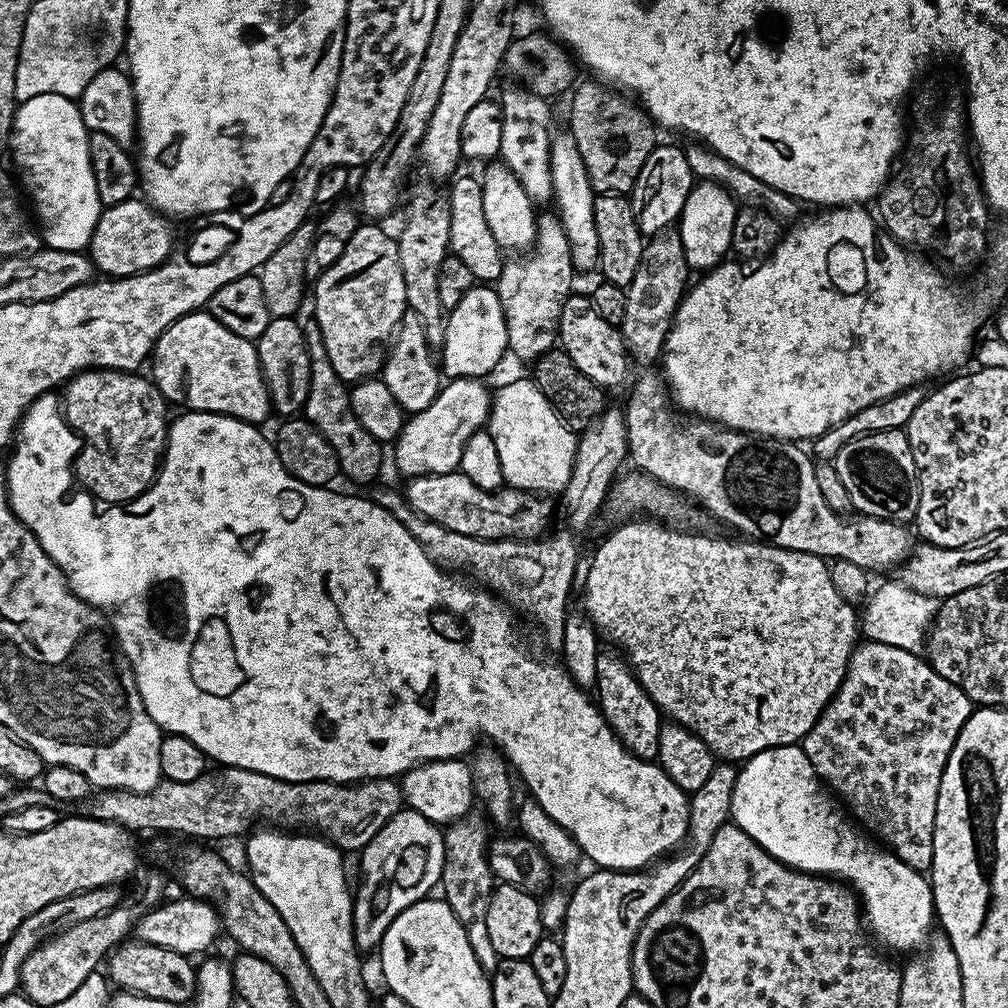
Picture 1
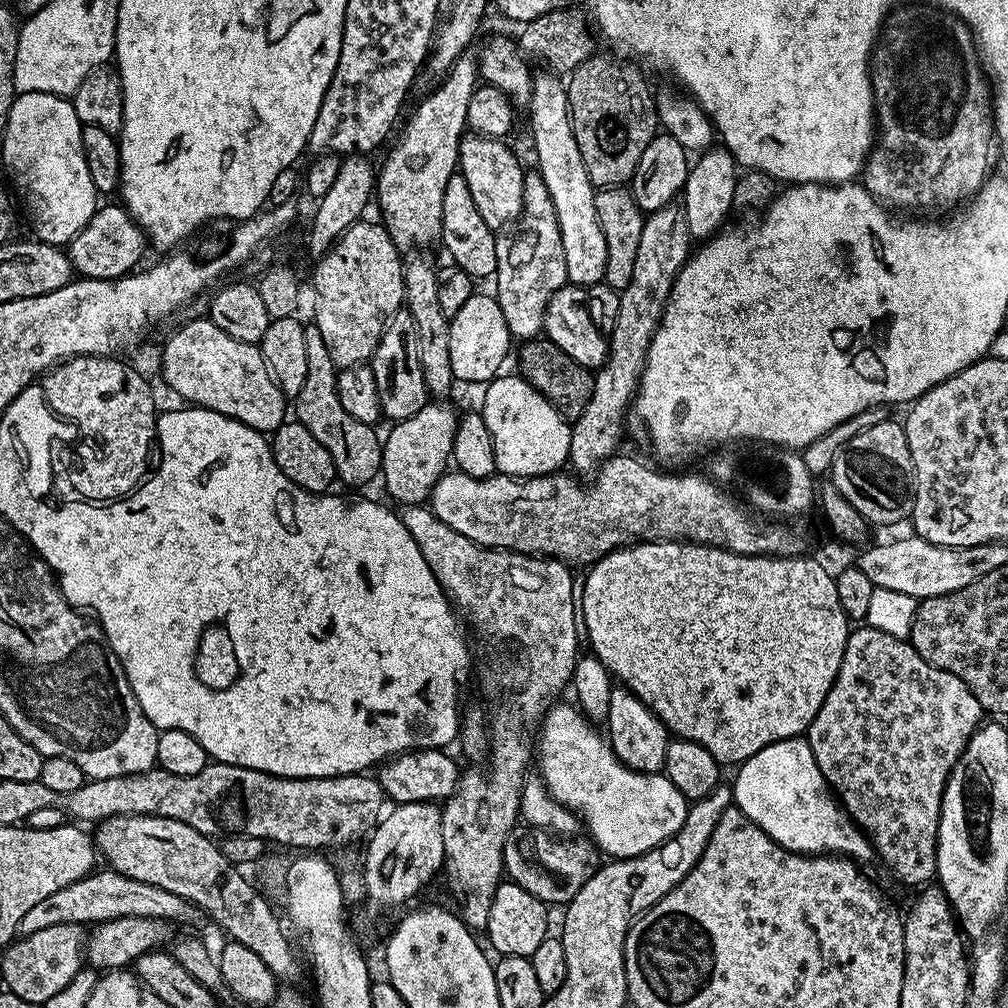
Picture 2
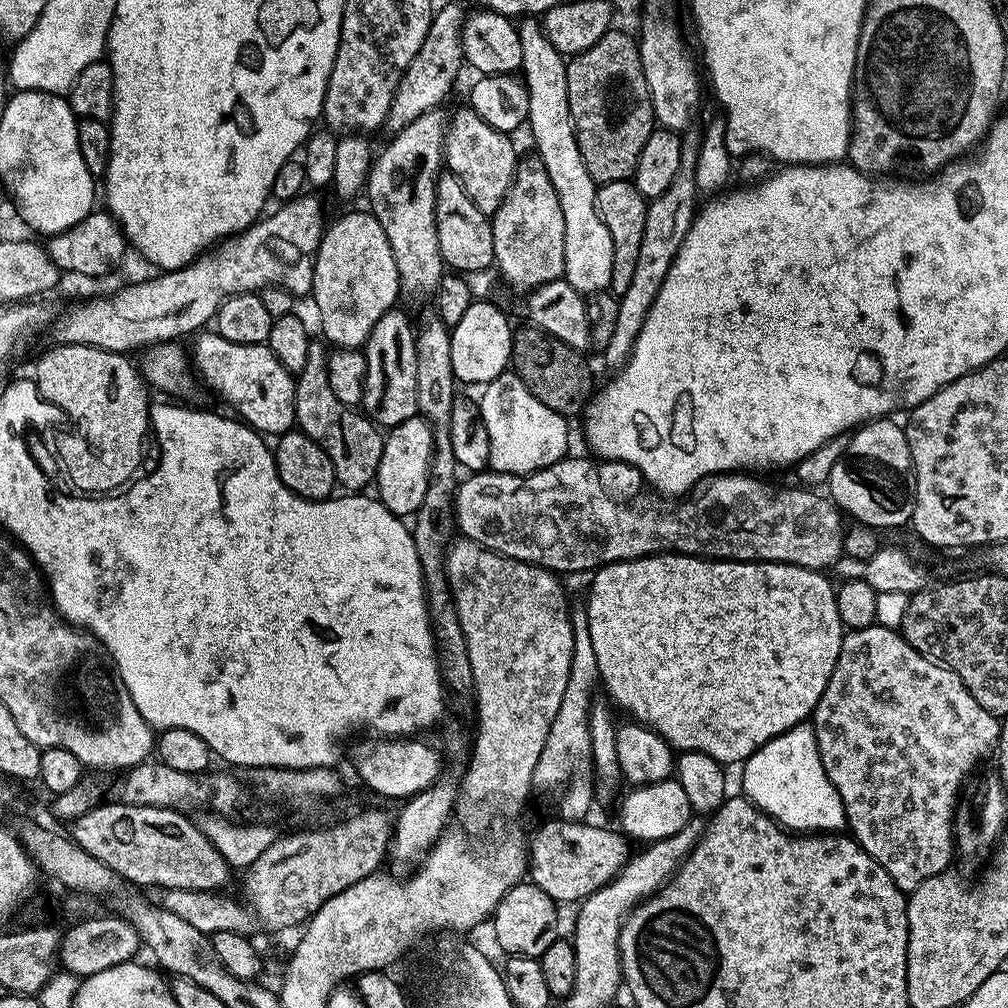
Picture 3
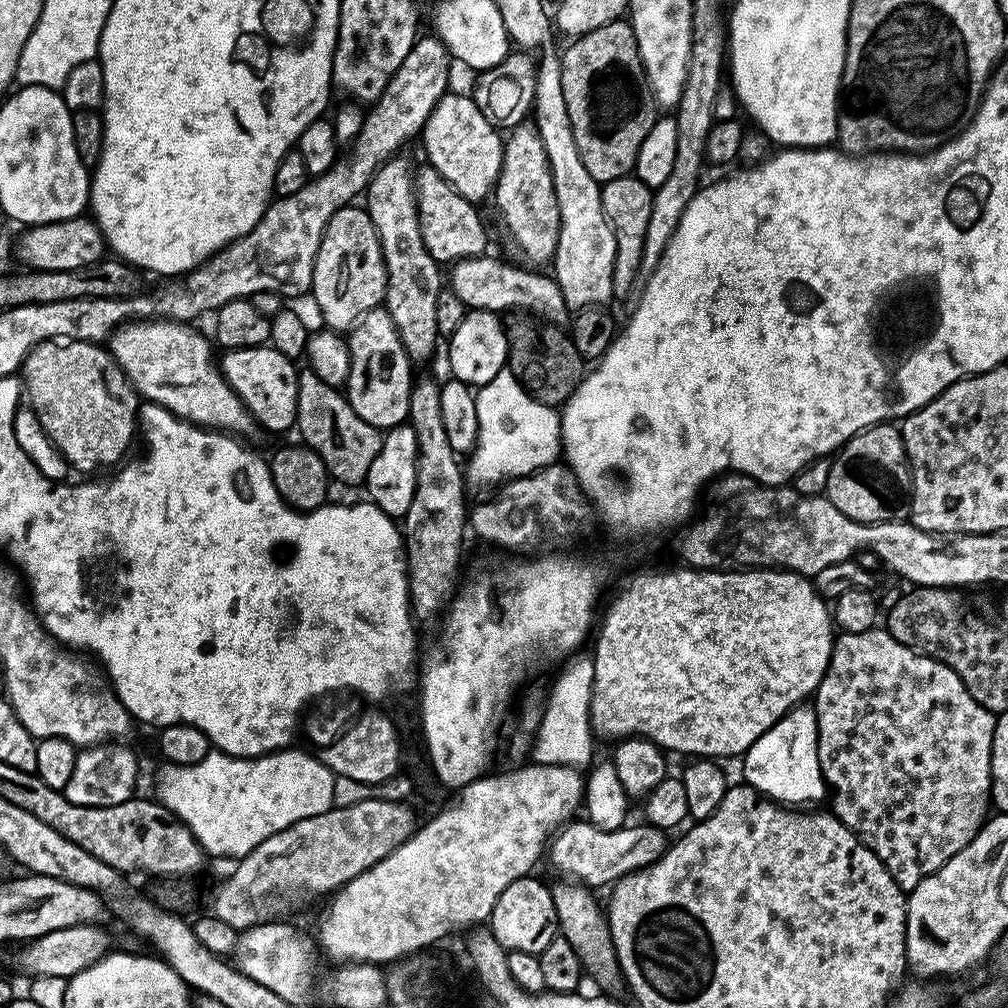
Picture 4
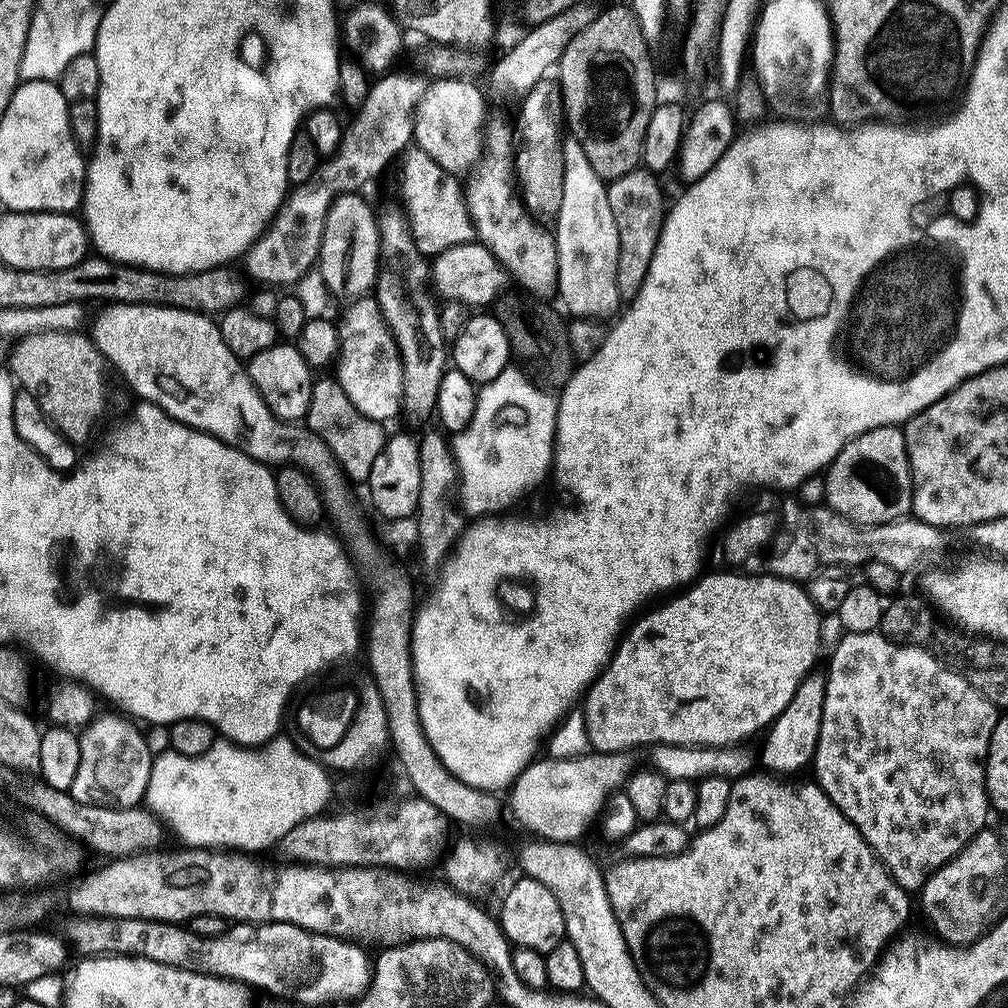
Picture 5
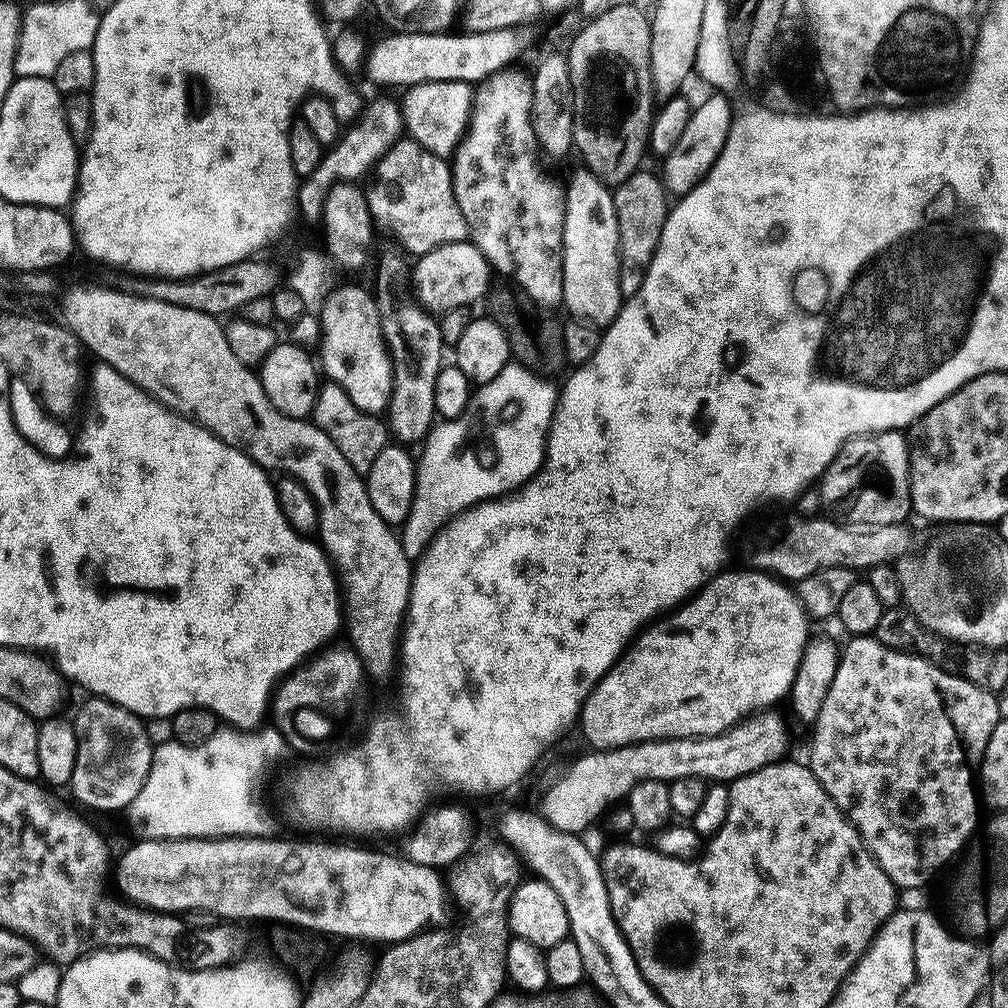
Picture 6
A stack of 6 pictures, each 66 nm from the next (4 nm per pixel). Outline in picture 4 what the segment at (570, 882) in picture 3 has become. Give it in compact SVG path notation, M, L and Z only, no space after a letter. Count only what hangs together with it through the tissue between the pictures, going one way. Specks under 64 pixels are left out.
M588 820L578 821L569 821L568 824L557 831L548 846L548 859L550 858L550 862L556 871L566 876L564 878L576 881L589 888L606 885L606 887L609 887L632 872L648 868L659 861L670 846L670 840L666 838L668 836L667 831L660 827L654 827L647 822L641 822L638 826L630 824L617 831L604 831Z

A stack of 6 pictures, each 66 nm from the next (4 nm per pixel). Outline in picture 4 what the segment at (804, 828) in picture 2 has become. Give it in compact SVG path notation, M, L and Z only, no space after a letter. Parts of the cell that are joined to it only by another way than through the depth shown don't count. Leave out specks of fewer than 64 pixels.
M797 706L762 738L758 738L750 749L752 756L753 788L769 800L785 806L816 806L826 796L824 775L818 762L818 722L812 706Z

